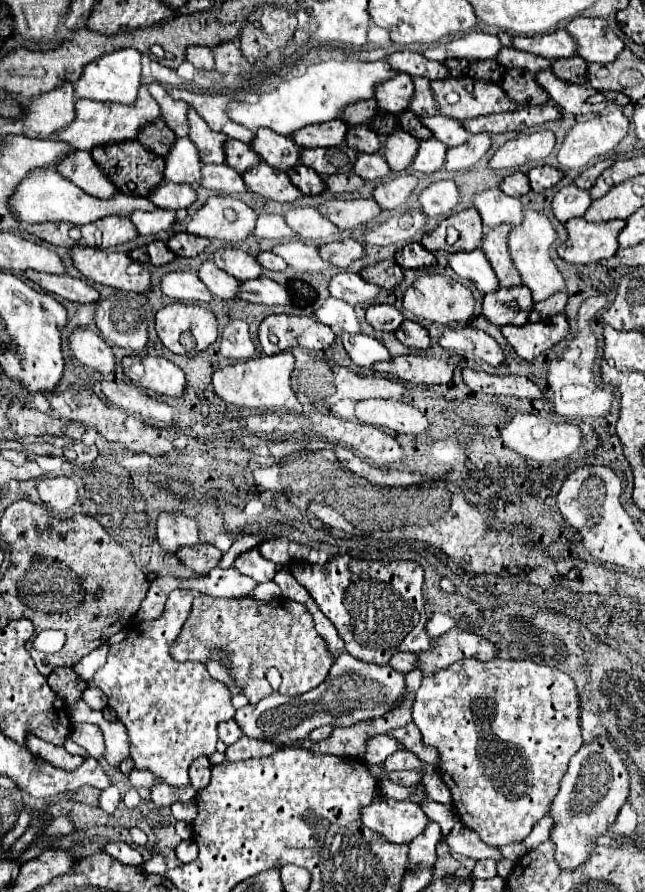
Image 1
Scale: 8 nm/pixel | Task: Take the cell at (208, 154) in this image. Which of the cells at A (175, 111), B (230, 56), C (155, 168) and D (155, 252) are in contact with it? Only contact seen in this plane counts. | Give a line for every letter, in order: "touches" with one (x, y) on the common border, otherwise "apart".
A: touches (186, 122)
B: apart
C: apart
D: apart

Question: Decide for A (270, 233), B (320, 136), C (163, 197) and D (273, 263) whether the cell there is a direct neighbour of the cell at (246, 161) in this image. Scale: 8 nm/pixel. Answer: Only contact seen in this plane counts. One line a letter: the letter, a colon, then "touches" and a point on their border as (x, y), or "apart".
A: apart
B: apart
C: apart
D: apart

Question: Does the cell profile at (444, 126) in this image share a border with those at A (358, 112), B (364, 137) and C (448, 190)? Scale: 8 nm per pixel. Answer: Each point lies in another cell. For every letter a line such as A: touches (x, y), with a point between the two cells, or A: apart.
A: apart
B: apart
C: apart

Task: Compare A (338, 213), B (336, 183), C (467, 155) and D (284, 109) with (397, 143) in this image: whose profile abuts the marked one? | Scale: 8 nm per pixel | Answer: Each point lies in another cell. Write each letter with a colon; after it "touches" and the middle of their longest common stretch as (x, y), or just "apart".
A: apart
B: apart
C: apart
D: apart

